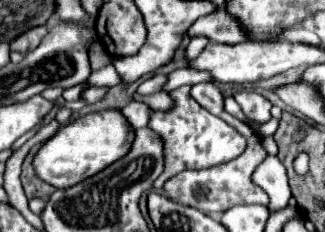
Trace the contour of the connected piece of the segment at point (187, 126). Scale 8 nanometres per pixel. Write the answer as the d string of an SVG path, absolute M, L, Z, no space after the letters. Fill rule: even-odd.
M180 86L172 90L170 96L174 100L174 106L170 110L154 110L148 122L148 128L154 130L164 142L164 172L154 184L164 184L168 178L176 176L182 170L200 170L212 168L214 164L224 164L244 152L244 136L228 126L224 120L212 116L206 108L202 108L190 96L190 86Z

